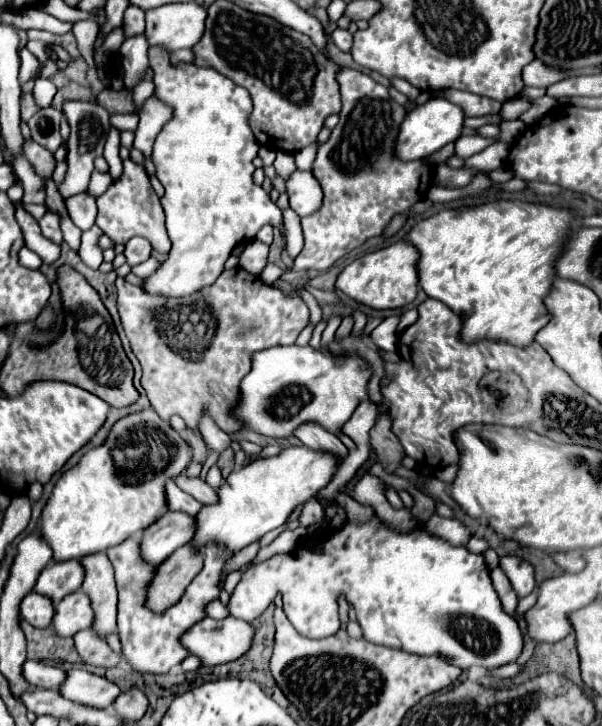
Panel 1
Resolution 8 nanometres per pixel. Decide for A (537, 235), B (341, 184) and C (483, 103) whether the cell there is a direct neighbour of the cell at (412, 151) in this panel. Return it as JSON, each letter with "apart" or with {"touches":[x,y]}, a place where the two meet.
{"A":"apart","B":{"touches":[396,140]},"C":{"touches":[454,103]}}

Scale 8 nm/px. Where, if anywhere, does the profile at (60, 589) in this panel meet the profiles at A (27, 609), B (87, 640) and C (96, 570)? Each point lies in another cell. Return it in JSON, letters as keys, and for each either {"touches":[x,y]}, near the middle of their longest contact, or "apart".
{"A":{"touches":[45,596]},"B":"apart","C":{"touches":[84,572]}}

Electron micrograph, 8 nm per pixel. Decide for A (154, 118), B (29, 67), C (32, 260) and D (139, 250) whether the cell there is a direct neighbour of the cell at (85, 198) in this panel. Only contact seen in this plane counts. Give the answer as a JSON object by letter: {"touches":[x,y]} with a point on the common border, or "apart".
{"A":"apart","B":"apart","C":"apart","D":"apart"}

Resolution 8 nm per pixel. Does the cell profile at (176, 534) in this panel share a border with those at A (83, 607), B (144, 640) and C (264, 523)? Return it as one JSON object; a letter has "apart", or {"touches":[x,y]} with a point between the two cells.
{"A":"apart","B":{"touches":[141,555]},"C":{"touches":[193,529]}}

